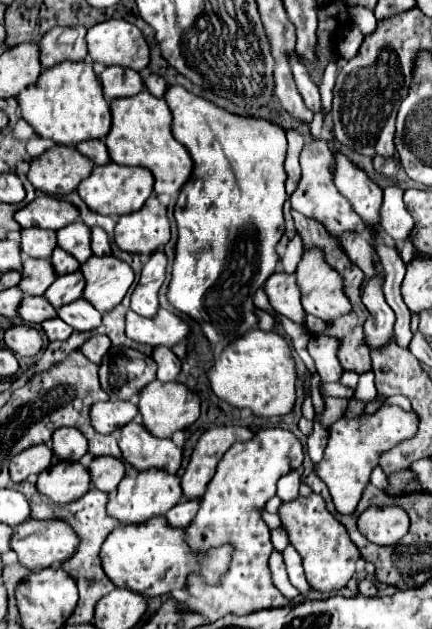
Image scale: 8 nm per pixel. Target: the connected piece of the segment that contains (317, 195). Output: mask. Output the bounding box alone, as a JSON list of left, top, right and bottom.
[289,139,365,235]

